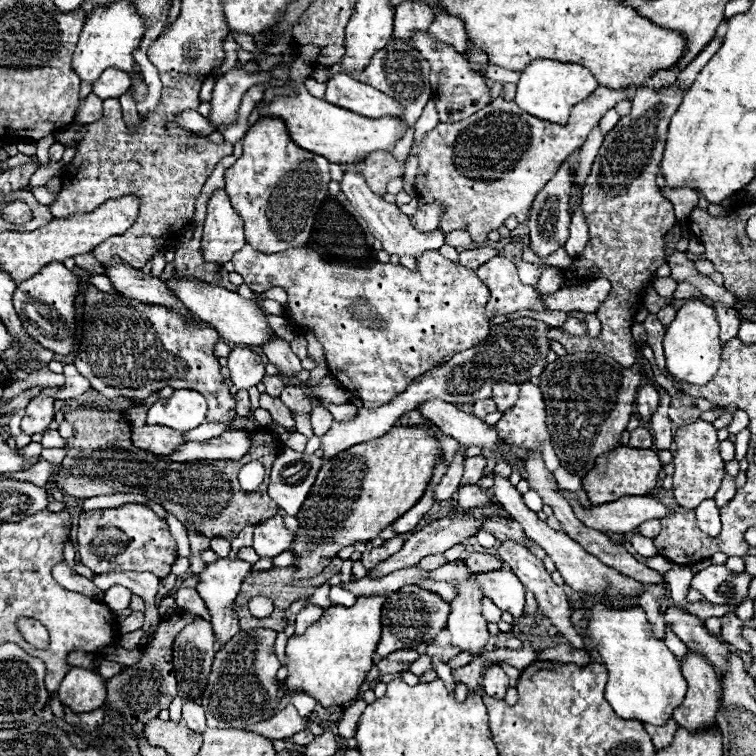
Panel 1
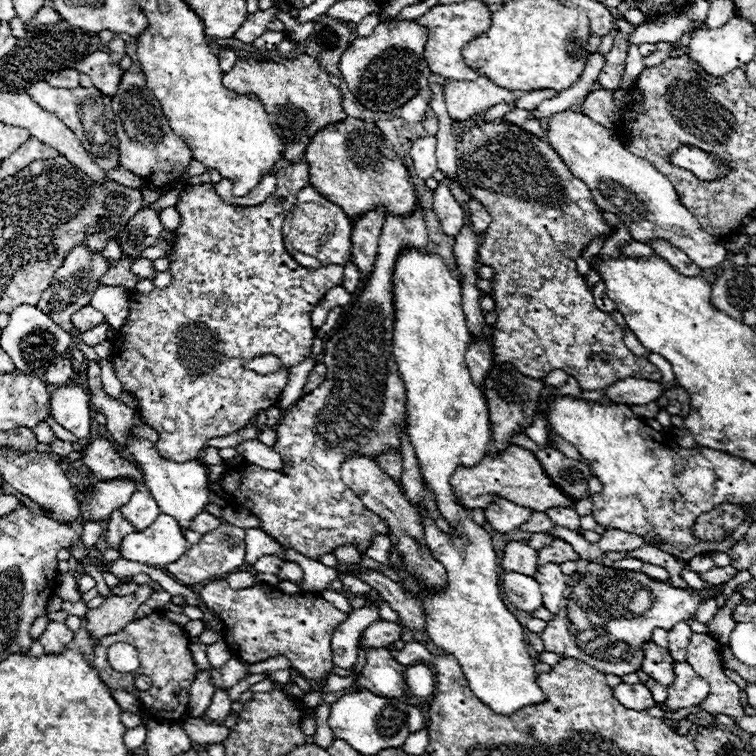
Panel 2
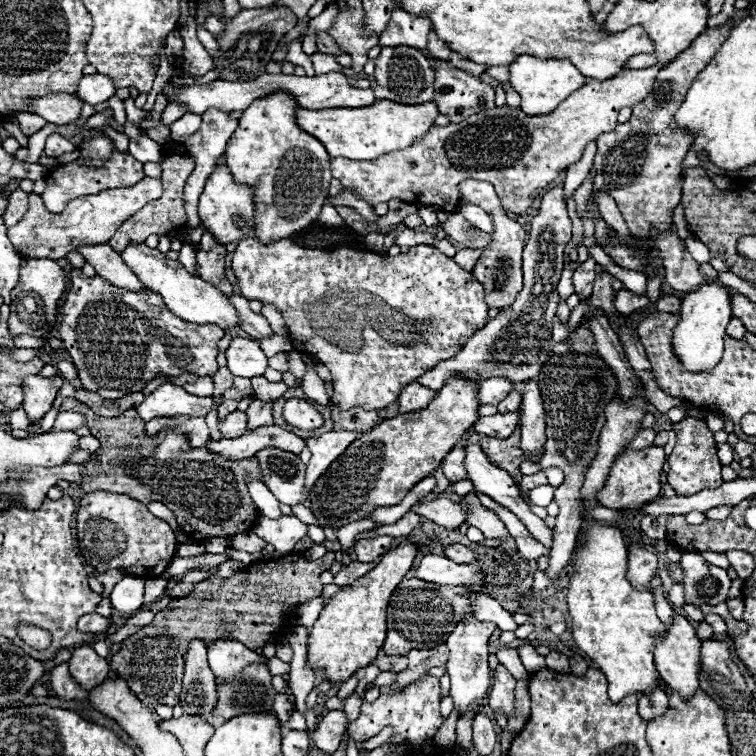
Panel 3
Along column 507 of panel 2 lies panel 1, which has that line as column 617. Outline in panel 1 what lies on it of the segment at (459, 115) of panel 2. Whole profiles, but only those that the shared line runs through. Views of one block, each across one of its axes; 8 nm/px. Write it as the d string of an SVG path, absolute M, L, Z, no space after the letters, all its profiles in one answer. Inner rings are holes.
M598 86L594 94L590 94L590 98L578 102L572 108L566 126L534 118L520 110L514 100L504 100L500 94L496 100L492 100L492 104L478 110L478 114L472 114L470 118L464 118L456 124L438 124L434 130L422 136L418 146L412 146L418 156L418 174L414 180L414 188L420 198L430 198L430 202L442 202L440 230L444 234L448 234L450 230L466 228L472 234L472 240L476 244L482 244L486 240L486 234L500 228L508 216L516 216L518 222L524 222L528 218L528 210L536 194L558 172L558 166L572 152L576 152L582 142L586 142L586 136L600 124L600 118L620 100L626 100L630 92L632 88L612 90L606 86Z

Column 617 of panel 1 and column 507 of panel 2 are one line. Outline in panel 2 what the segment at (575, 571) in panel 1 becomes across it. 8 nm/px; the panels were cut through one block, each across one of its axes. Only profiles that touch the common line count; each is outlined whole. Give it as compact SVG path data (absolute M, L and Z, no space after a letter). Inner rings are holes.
M502 572L502 588L508 600L524 612L534 612L536 608L542 606L542 594L540 594L540 584L526 574L518 572Z

